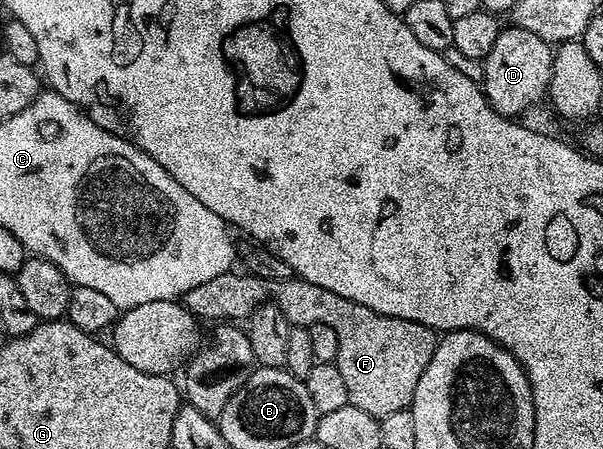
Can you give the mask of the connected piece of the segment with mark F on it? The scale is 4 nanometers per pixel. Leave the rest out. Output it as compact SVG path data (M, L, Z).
M237 272L215 275L215 279L210 279L208 283L199 283L199 287L191 287L191 291L187 291L183 298L185 310L202 322L237 323L240 322L240 317L242 319L252 317L259 306L270 301L279 307L279 311L283 311L283 315L295 319L298 326L308 327L315 323L327 323L327 327L335 327L335 335L339 335L339 355L335 363L347 386L350 405L359 407L359 411L367 411L367 415L378 419L412 406L415 387L419 387L419 378L423 371L427 371L427 363L431 363L431 355L435 355L437 350L439 337L434 330L411 319L379 315L379 311L371 311L371 307L363 307L363 303L343 299L343 295L335 295L335 291L327 291L327 287L319 287L316 283L307 283L296 275L282 281L264 281L263 278L252 276L248 272Z

